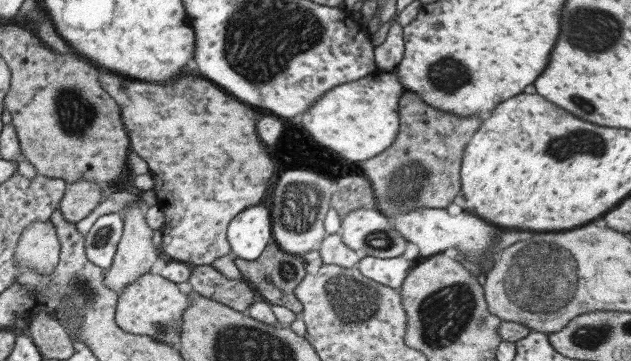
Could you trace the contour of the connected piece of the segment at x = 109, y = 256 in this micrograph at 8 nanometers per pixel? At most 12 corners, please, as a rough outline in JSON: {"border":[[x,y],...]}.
{"border":[[122,213],[99,217],[84,239],[87,259],[108,270]]}

